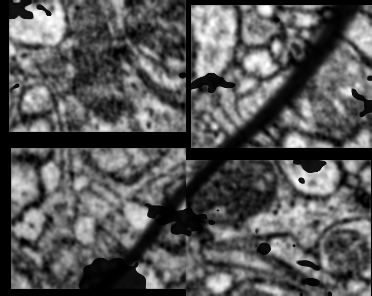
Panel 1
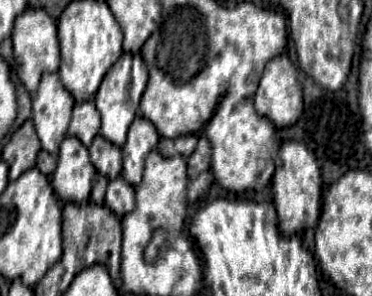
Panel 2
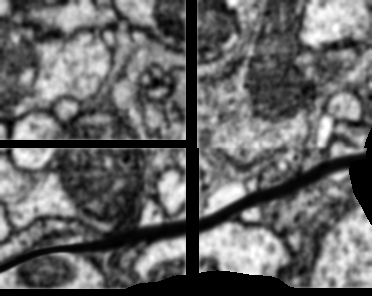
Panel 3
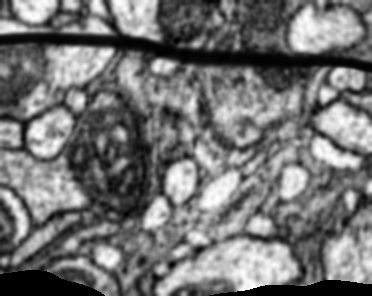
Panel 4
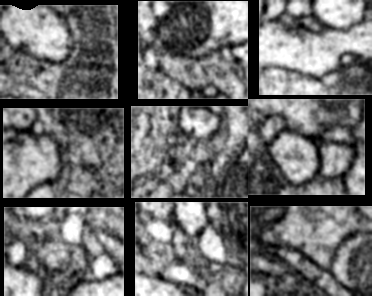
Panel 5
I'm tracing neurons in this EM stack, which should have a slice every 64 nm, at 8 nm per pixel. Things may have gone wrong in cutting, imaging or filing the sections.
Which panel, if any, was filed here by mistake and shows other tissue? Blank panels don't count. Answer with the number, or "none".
2

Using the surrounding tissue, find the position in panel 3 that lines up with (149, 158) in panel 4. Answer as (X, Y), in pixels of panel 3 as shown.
(139, 170)

